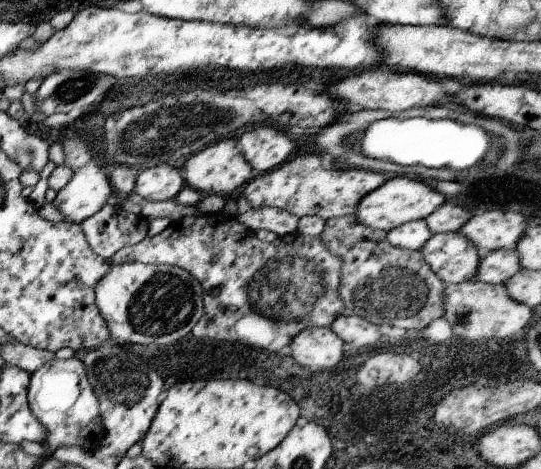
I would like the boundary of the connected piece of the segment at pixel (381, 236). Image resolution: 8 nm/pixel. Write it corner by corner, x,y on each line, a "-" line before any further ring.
354,215
328,219
320,233
324,247
342,259
338,297
344,313
364,317
374,325
394,325
396,329
424,329
430,321
444,313
444,283
424,263
420,251
404,251
390,247
384,231
376,231
358,223

